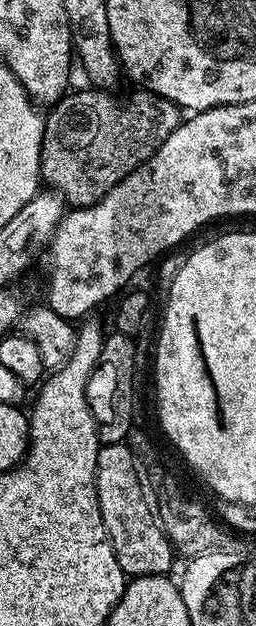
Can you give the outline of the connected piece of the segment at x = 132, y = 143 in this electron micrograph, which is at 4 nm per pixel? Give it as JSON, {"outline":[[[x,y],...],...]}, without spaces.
{"outline":[[[88,86],[85,92],[75,92],[75,90],[72,90],[63,96],[57,104],[51,105],[44,116],[44,133],[42,134],[42,150],[40,151],[40,179],[45,185],[55,189],[69,205],[78,208],[88,208],[92,204],[97,204],[110,189],[118,182],[122,182],[122,178],[126,178],[138,165],[149,160],[160,149],[162,142],[166,142],[166,138],[170,138],[172,131],[182,122],[182,109],[174,102],[170,102],[153,92],[136,90],[136,93],[132,96],[132,100],[126,101],[125,104],[119,104],[112,95],[111,91],[97,90],[92,86]]]}

